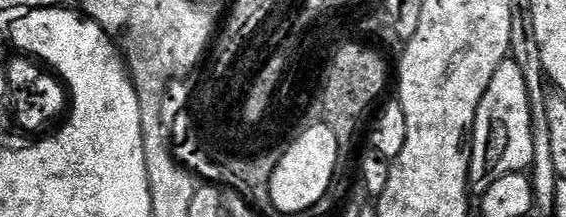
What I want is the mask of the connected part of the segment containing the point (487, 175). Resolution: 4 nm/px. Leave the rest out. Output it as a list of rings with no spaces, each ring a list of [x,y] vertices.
[[[500,71],[493,75],[481,103],[477,107],[475,127],[471,134],[471,166],[467,176],[470,192],[481,195],[501,175],[519,175],[530,170],[533,159],[531,108],[525,79],[519,72]]]

